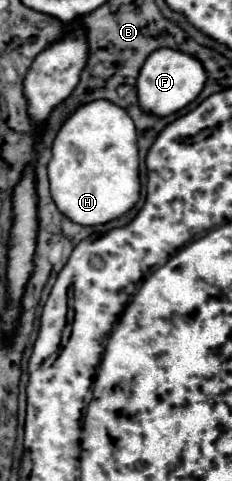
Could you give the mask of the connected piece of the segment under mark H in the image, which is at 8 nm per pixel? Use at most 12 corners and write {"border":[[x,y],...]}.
{"border":[[108,100],[54,138],[58,210],[106,224],[140,198],[136,128]]}

